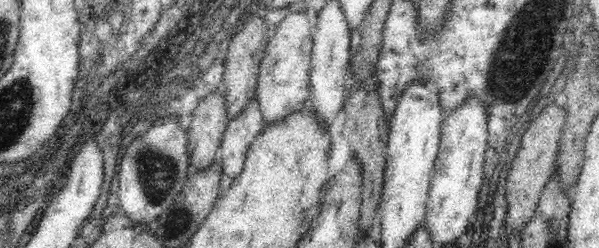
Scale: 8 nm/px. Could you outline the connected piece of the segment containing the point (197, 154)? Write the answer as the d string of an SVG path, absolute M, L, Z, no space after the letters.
M216 86L203 98L189 117L188 146L191 170L204 171L215 162L223 134L229 123L224 89Z

